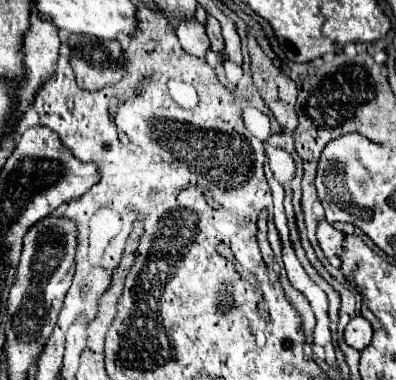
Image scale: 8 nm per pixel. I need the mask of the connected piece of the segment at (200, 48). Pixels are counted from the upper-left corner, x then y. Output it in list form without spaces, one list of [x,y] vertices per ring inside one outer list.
[[[178,22],[176,28],[176,36],[180,40],[180,46],[186,54],[196,56],[196,58],[204,58],[208,48],[210,48],[210,40],[206,36],[206,30],[200,22]]]

